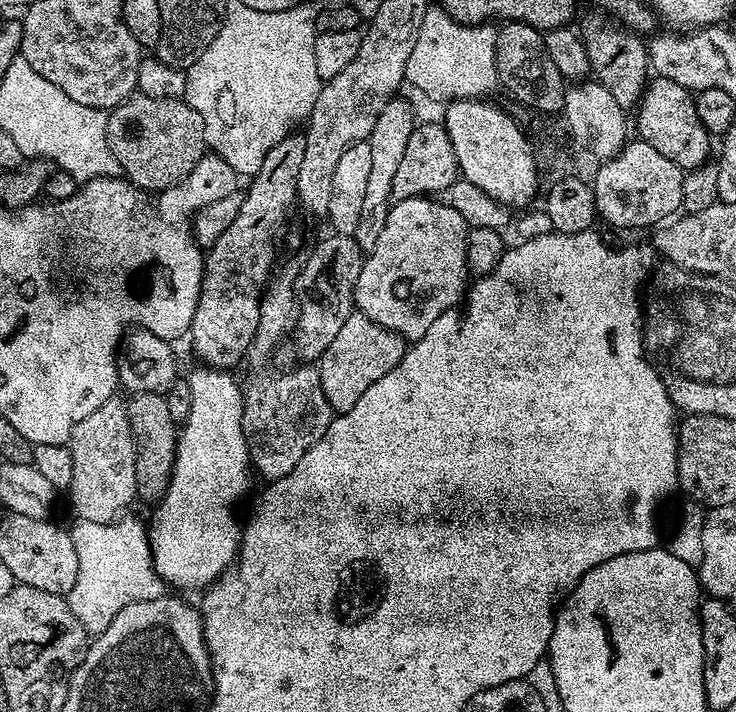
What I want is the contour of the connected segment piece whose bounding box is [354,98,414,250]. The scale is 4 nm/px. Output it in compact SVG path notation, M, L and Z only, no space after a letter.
M394 98L378 114L378 122L374 122L374 130L367 142L371 151L370 178L367 179L366 198L363 199L362 214L355 232L355 240L363 250L371 250L378 242L378 234L382 234L382 226L386 226L388 210L394 201L392 187L398 166L402 163L402 154L406 154L406 142L410 142L410 134L414 127L412 108L401 98Z

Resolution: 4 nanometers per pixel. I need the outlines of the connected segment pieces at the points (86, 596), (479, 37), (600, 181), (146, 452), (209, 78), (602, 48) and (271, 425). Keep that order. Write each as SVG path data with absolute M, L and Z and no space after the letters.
M132 514L110 523L75 519L70 534L78 553L78 579L67 601L87 631L94 636L104 632L126 606L149 601L165 593L166 585L152 569L151 541L147 527Z
M439 6L429 7L426 18L422 18L420 35L416 37L416 48L412 51L410 62L406 62L405 81L413 84L428 100L475 100L485 97L498 88L496 74L496 33L491 23L459 24L451 14Z
M629 139L621 151L611 159L605 159L602 166L604 176L600 172L590 176L594 202L598 206L603 205L605 192L608 204L612 207L612 216L622 227L647 229L675 217L683 209L682 182L685 169L658 154L658 150L654 150L654 146L645 140Z
M138 392L127 401L132 436L136 440L136 491L139 499L159 501L168 489L172 467L176 462L178 426L170 418L167 399L158 392Z
M236 2L227 9L226 15L220 25L220 33L216 35L210 42L210 46L206 46L206 50L202 50L202 54L194 61L188 69L186 69L186 90L183 99L188 101L188 105L194 110L198 110L198 114L204 123L204 138L209 149L212 148L243 178L251 178L262 166L262 162L266 158L266 154L275 144L282 142L282 138L293 135L295 124L303 125L307 121L310 110L314 110L314 101L317 100L320 93L321 78L318 70L314 66L314 42L318 35L316 27L317 18L320 16L321 5L304 4L304 2L296 3L292 8L286 10L278 10L277 12L263 12L262 10L254 10L248 8L242 2Z
M592 16L585 22L584 30L582 29L586 54L589 55L590 72L614 96L620 107L632 110L637 107L650 79L648 47L639 35L625 32L615 23L604 20Z
M300 366L304 368L288 368L285 372L276 372L265 378L261 384L252 384L243 389L244 393L244 437L248 439L250 464L271 482L290 474L298 462L322 437L332 425L334 413L330 402L326 402L326 394L320 385L320 369L316 366Z

